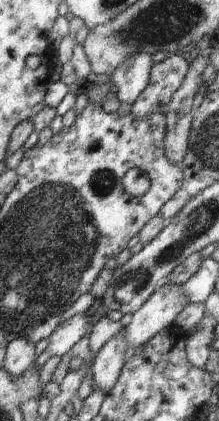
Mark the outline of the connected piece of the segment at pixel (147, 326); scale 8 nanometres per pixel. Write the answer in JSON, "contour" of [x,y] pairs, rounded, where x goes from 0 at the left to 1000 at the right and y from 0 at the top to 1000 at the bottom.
{"contour":[[[753,675],[726,682],[603,746],[594,770],[566,779],[580,817],[621,829],[735,781],[781,779],[804,753],[858,722],[826,677]]]}

